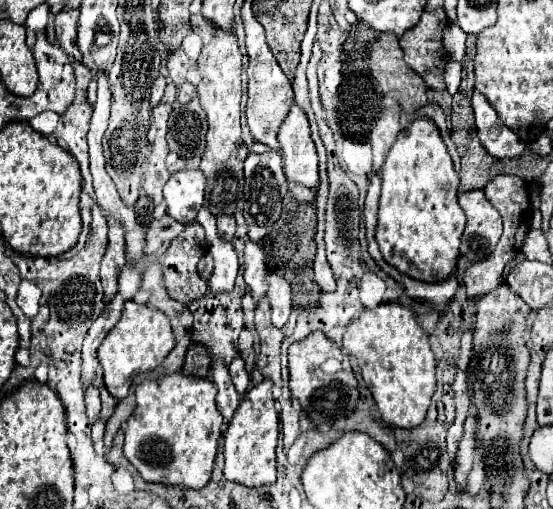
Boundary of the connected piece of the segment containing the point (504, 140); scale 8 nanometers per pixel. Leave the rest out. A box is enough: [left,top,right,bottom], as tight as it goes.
[472,92,526,158]

